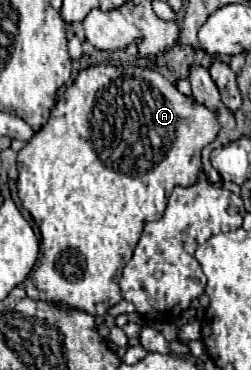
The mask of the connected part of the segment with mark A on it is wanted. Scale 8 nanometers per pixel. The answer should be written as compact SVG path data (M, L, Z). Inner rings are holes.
M93 65L83 69L73 85L67 87L65 91L65 103L59 103L53 111L51 117L47 121L47 125L43 125L31 139L29 143L19 151L17 155L17 171L19 171L19 179L17 179L17 191L19 191L19 199L21 205L31 213L33 221L39 221L39 231L41 231L41 247L43 247L43 257L39 267L25 279L25 291L31 299L35 301L57 301L57 303L65 303L71 309L77 311L85 311L93 317L105 315L109 311L109 307L113 307L115 303L119 303L121 291L119 291L119 279L121 279L121 271L125 267L125 263L131 259L133 255L133 247L137 245L141 231L145 227L145 223L155 221L159 217L163 217L163 211L167 207L167 199L171 195L171 191L175 189L175 185L193 185L197 181L197 175L201 171L201 149L205 145L209 145L211 141L215 141L215 137L219 135L219 121L215 117L213 111L205 109L203 105L199 105L197 101L185 97L183 93L177 91L175 85L171 85L161 73L147 69L147 67L111 67L111 65Z

